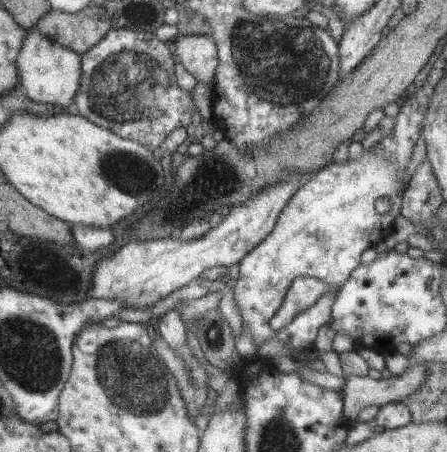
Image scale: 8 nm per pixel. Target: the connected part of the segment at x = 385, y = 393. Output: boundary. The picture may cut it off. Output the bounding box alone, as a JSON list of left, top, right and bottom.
[342,363,426,424]

